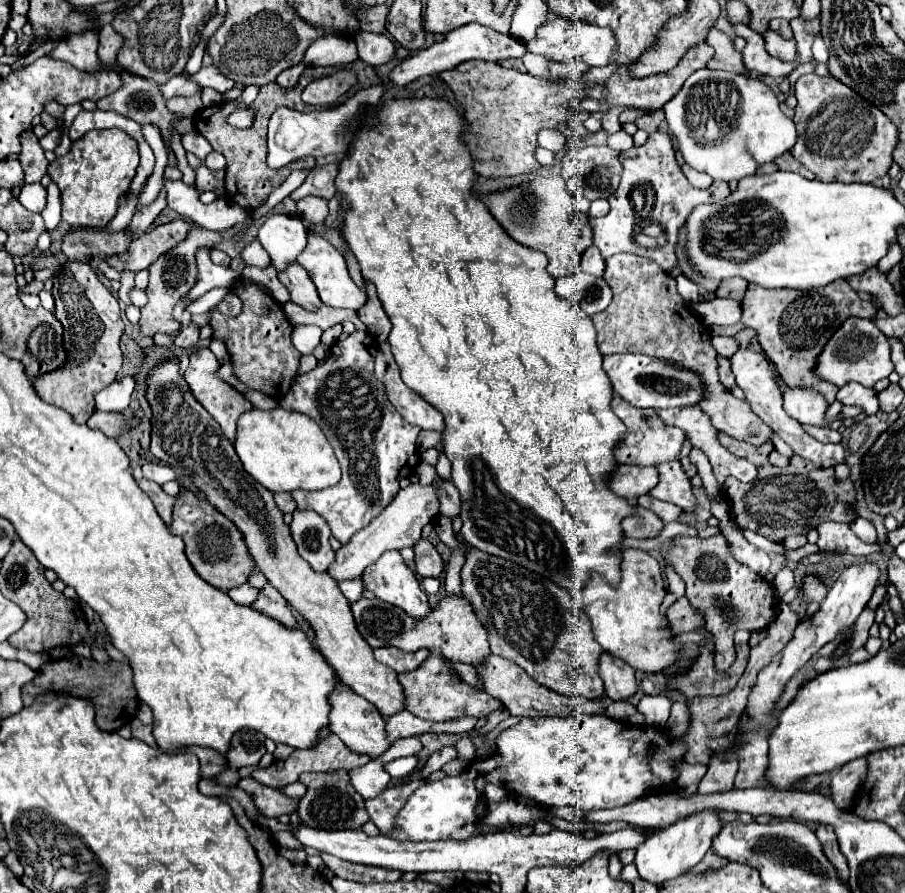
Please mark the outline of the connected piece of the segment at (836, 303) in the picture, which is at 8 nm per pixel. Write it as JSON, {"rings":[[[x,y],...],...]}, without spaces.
{"rings":[[[846,279],[828,283],[824,287],[814,287],[808,291],[796,289],[764,289],[756,283],[750,283],[746,295],[742,299],[742,325],[754,329],[758,333],[758,343],[770,363],[776,367],[780,379],[790,389],[812,389],[818,391],[826,403],[836,399],[836,387],[832,383],[824,383],[812,375],[812,363],[820,353],[820,347],[830,339],[832,331],[840,327],[844,319],[850,315],[872,319],[876,315],[876,307],[858,297],[856,291],[850,289]]]}

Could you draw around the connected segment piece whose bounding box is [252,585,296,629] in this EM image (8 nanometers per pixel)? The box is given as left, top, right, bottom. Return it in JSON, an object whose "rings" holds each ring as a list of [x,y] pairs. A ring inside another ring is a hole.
{"rings":[[[266,585],[264,589],[260,589],[260,595],[258,599],[252,603],[252,607],[258,611],[258,613],[264,613],[264,615],[270,615],[272,619],[276,619],[278,623],[282,623],[284,627],[288,629],[294,629],[296,627],[296,619],[286,603],[286,599],[272,587],[272,585]]]}

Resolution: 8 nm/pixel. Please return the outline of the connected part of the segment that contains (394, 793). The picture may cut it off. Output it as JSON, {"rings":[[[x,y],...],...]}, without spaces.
{"rings":[[[410,781],[410,783],[404,783],[400,787],[392,787],[390,785],[376,799],[368,799],[366,801],[368,815],[376,823],[376,827],[380,829],[382,835],[394,831],[392,827],[396,825],[398,811],[406,805],[406,801],[412,795],[412,791],[416,791],[416,787],[420,787],[420,785],[422,785],[422,781]]]}

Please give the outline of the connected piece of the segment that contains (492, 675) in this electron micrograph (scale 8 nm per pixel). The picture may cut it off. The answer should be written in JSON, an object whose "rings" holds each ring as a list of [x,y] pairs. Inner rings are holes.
{"rings":[[[492,653],[488,655],[488,659],[484,663],[480,663],[480,667],[476,667],[476,675],[478,675],[480,683],[484,685],[484,691],[488,695],[500,699],[512,715],[520,715],[520,717],[548,717],[548,715],[568,717],[568,715],[574,715],[582,703],[586,703],[584,697],[568,697],[568,695],[560,695],[556,691],[550,691],[548,687],[542,687],[534,679],[530,679],[528,673],[524,669],[520,669],[516,663],[512,663],[504,657],[492,655]]]}

